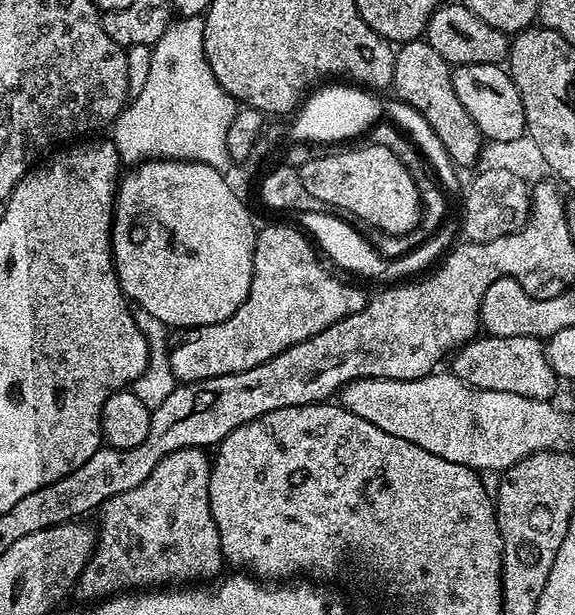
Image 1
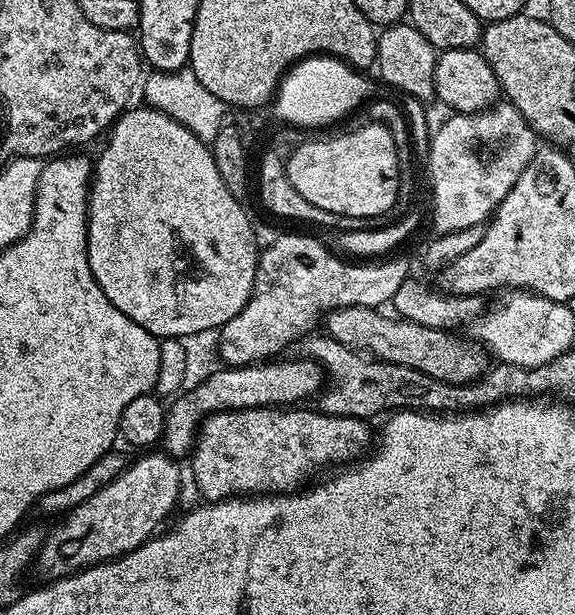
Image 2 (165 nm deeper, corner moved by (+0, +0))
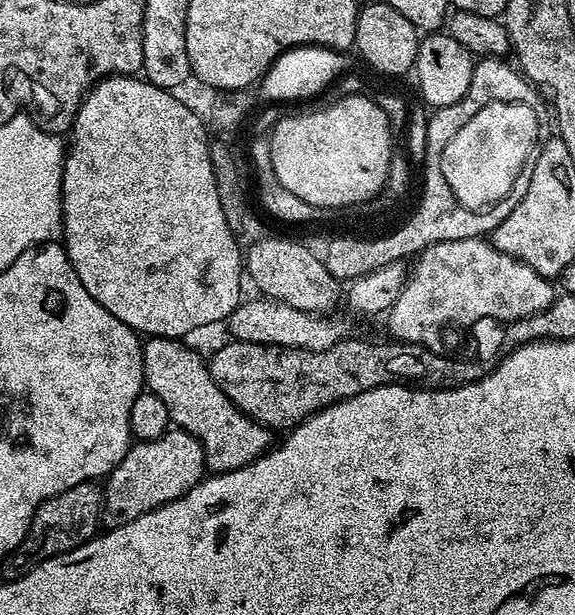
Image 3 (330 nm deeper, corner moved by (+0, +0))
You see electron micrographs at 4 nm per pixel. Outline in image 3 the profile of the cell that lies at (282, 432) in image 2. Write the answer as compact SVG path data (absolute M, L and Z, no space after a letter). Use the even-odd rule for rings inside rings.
M153 336L143 341L142 347L145 385L154 395L162 398L162 403L166 405L168 411L169 421L175 427L181 428L183 432L198 438L204 451L204 467L209 473L229 472L247 464L253 464L257 458L273 447L273 429L267 428L265 424L259 424L256 420L251 420L242 410L238 410L238 406L234 406L234 402L230 402L230 398L226 398L226 394L222 394L218 382L214 382L210 374L205 357L200 357L188 342L183 339L171 340L165 336Z

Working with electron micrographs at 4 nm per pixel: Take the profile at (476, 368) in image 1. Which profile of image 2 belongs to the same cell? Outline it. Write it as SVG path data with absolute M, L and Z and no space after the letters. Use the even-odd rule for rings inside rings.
M362 306L335 308L327 313L327 335L334 337L353 350L363 350L369 357L389 360L398 366L410 366L410 370L422 370L430 378L438 378L451 384L465 384L476 380L490 367L490 356L475 339L463 340L451 331L430 326L418 326L413 320L383 316L383 311Z

